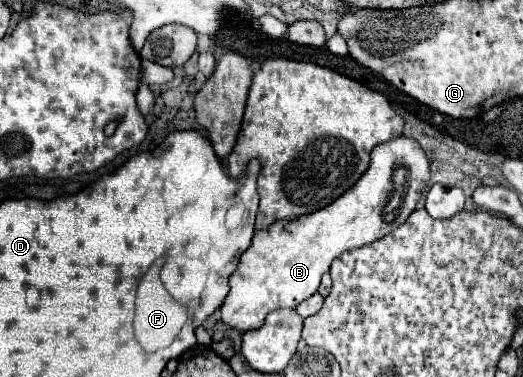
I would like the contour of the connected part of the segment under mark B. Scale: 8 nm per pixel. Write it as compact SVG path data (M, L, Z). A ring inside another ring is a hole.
M401 136L373 148L371 166L365 172L365 176L361 176L361 180L357 180L357 184L353 184L353 188L349 188L349 192L341 196L341 200L335 200L333 204L329 204L329 208L323 208L321 212L299 216L293 220L279 220L265 230L257 230L253 236L251 248L241 256L241 264L229 280L231 290L221 306L223 324L229 328L235 328L237 332L249 332L249 330L261 328L261 324L265 322L265 316L271 310L297 308L297 304L301 304L303 300L307 300L309 296L317 292L321 284L321 276L329 272L329 266L337 256L349 250L361 248L369 242L375 242L391 234L397 226L401 226L407 220L407 216L415 210L419 198L425 194L429 176L431 176L429 160L423 148L415 140ZM399 166L401 166L401 184L395 178Z

